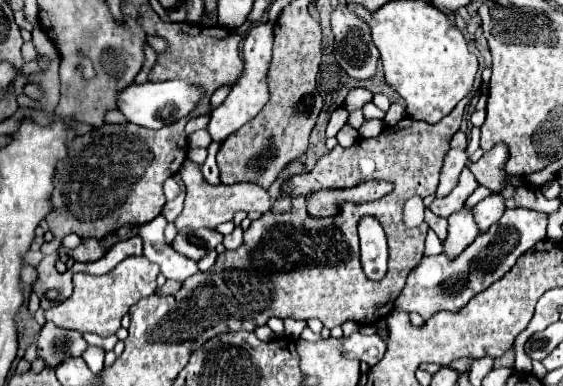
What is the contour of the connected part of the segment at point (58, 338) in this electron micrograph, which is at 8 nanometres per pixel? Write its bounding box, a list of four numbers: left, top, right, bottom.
[37,323,87,367]

